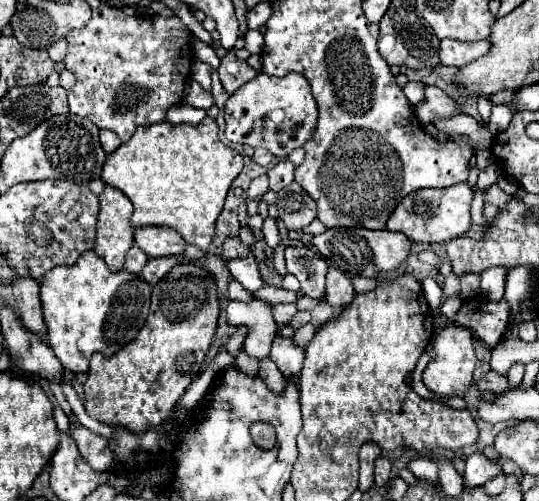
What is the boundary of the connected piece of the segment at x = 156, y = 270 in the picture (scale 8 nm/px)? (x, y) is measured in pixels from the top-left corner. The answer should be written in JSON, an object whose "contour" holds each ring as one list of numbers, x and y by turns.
{"contour":[[160,257,160,259,150,259,146,265,144,265,144,269,142,269,142,279,146,281,146,283,158,283,174,265,178,263,178,259,176,257]]}

